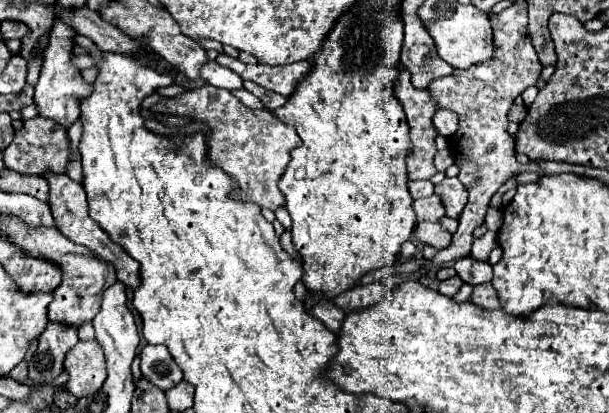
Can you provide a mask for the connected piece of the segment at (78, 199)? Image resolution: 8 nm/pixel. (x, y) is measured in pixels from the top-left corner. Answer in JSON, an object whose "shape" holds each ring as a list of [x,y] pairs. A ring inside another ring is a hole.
{"shape":[[[45,171],[43,179],[49,183],[49,207],[53,211],[55,217],[55,227],[69,237],[71,241],[89,247],[95,255],[99,255],[101,259],[105,259],[107,263],[111,263],[117,271],[117,279],[121,283],[125,283],[127,287],[137,287],[139,285],[139,263],[135,259],[131,259],[121,247],[115,247],[115,243],[111,243],[109,235],[99,227],[99,223],[95,223],[89,215],[87,215],[87,193],[83,191],[81,183],[71,181],[65,173],[53,173],[53,171]]]}

